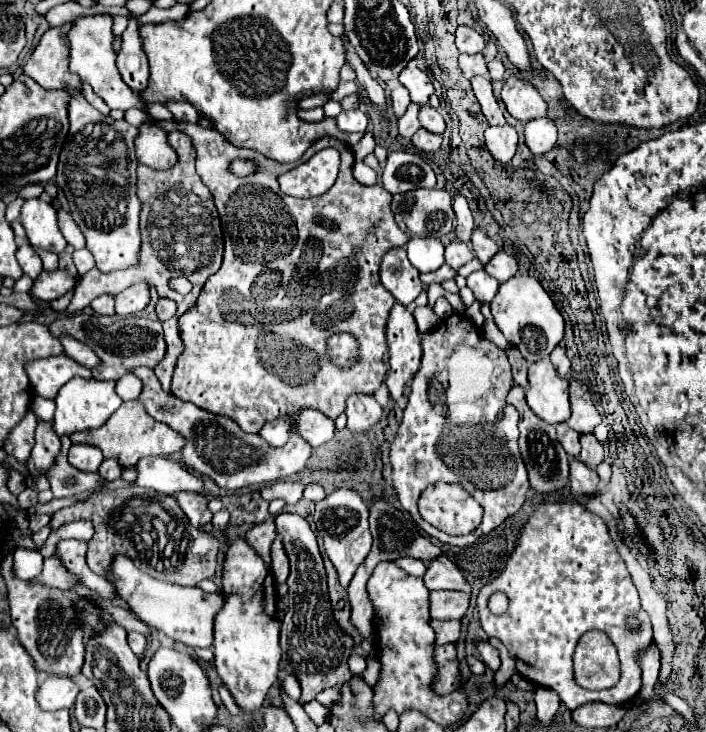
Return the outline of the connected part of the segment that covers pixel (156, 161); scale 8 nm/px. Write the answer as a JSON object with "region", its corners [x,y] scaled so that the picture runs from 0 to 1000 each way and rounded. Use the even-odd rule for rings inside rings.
{"region":[[[221,167],[198,172],[198,183],[193,189],[193,216],[198,224],[212,230],[244,230],[249,221],[249,208],[244,208],[237,193],[238,182]]]}

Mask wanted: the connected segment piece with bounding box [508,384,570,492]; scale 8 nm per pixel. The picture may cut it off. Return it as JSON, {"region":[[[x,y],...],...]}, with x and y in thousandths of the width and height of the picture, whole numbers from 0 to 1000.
{"region":[[[728,525],[722,538],[720,538],[720,549],[737,563],[737,617],[742,623],[745,639],[748,639],[748,650],[751,650],[751,661],[754,667],[759,667],[762,672],[785,672],[793,669],[805,661],[805,623],[796,612],[796,607],[788,601],[788,587],[782,579],[773,579],[771,574],[765,574],[745,552],[742,544],[742,533]]]}

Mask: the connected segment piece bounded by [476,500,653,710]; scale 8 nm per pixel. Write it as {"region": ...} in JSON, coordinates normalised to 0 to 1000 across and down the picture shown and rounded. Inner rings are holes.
{"region":[[[802,683],[802,686],[762,689],[748,708],[737,730],[737,738],[717,768],[714,781],[703,792],[680,803],[674,825],[680,833],[680,851],[684,861],[693,870],[703,870],[715,881],[721,895],[729,899],[731,907],[738,906],[741,919],[737,921],[744,926],[755,923],[762,937],[782,940],[793,951],[793,956],[802,959],[805,970],[816,970],[833,959],[861,962],[861,943],[827,943],[813,932],[810,908],[813,883],[819,880],[819,872],[839,858],[853,861],[875,888],[878,929],[873,934],[873,962],[887,962],[898,956],[898,951],[904,951],[908,940],[908,914],[901,902],[925,874],[924,852],[918,839],[908,831],[901,801],[892,790],[892,781],[887,779],[887,770],[870,738],[861,730],[858,713],[841,699],[822,691],[819,686]],[[697,809],[711,809],[720,814],[720,833],[708,842],[700,842],[691,833],[691,817],[697,814]],[[891,842],[904,844],[908,851],[905,861],[892,862],[888,858]]]}

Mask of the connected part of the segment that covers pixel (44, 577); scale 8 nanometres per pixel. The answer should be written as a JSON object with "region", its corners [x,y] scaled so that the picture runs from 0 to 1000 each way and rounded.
{"region":[[[76,760],[62,765],[62,781],[51,792],[54,795],[62,795],[65,801],[85,803],[85,806],[99,806],[99,803],[105,803],[105,798],[113,795],[105,787],[99,787],[96,779],[91,773],[85,773],[85,768]]]}

